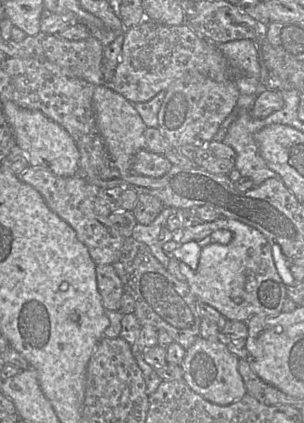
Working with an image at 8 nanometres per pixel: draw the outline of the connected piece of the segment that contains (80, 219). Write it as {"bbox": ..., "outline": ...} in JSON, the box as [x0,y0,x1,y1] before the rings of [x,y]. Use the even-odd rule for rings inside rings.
{"bbox":[18,166,126,265],"outline":[[[32,166],[18,177],[35,188],[43,196],[48,207],[75,230],[78,239],[86,246],[96,265],[114,263],[126,238],[111,223],[111,211],[100,197],[98,186],[84,176],[61,177],[46,169]]]}

